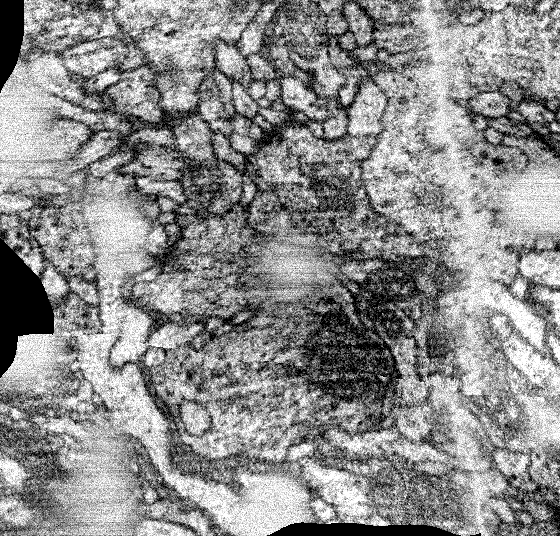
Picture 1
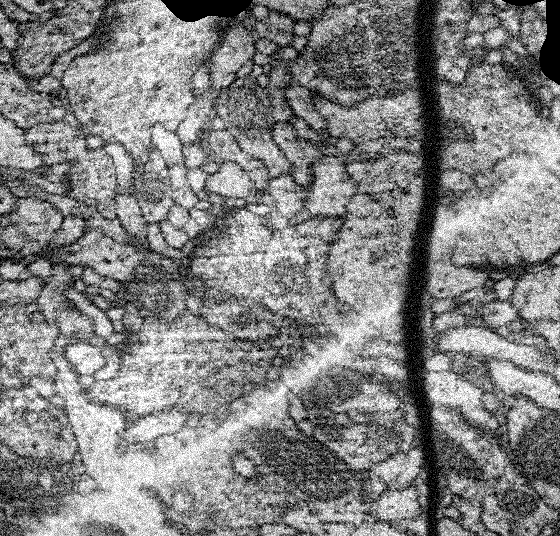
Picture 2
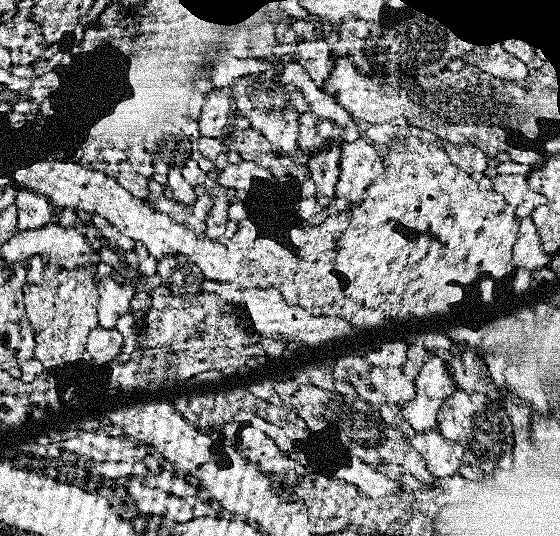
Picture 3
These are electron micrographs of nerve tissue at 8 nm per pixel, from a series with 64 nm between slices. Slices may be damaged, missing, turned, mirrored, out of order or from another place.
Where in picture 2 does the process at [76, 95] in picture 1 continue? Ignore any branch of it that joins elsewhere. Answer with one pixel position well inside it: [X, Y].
[8, 137]

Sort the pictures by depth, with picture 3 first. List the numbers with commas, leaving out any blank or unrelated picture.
3, 2, 1

